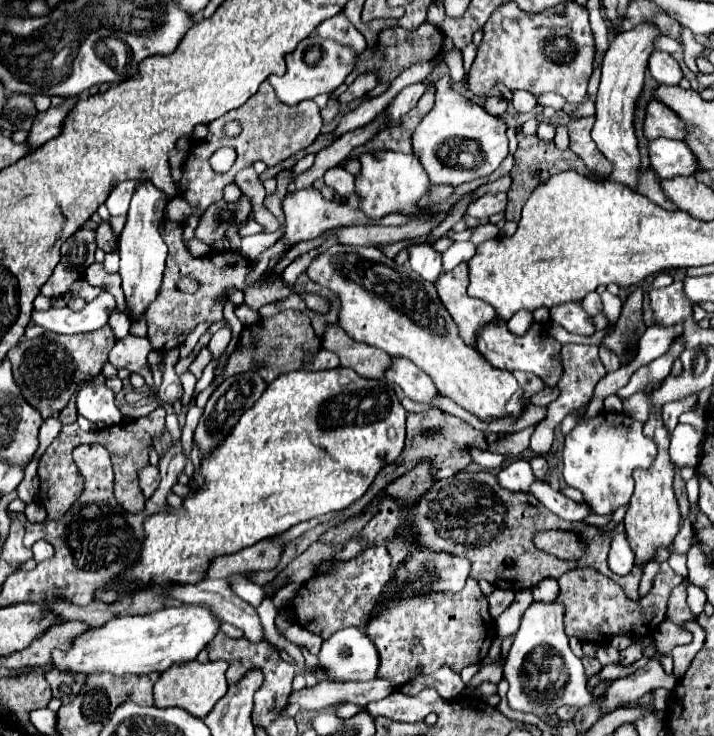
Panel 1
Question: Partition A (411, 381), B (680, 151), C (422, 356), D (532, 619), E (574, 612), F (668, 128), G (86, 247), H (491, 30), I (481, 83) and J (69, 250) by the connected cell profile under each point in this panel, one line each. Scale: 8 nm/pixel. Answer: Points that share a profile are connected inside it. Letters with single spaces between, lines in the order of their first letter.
A
B
C
D
E
F
G J
H I

